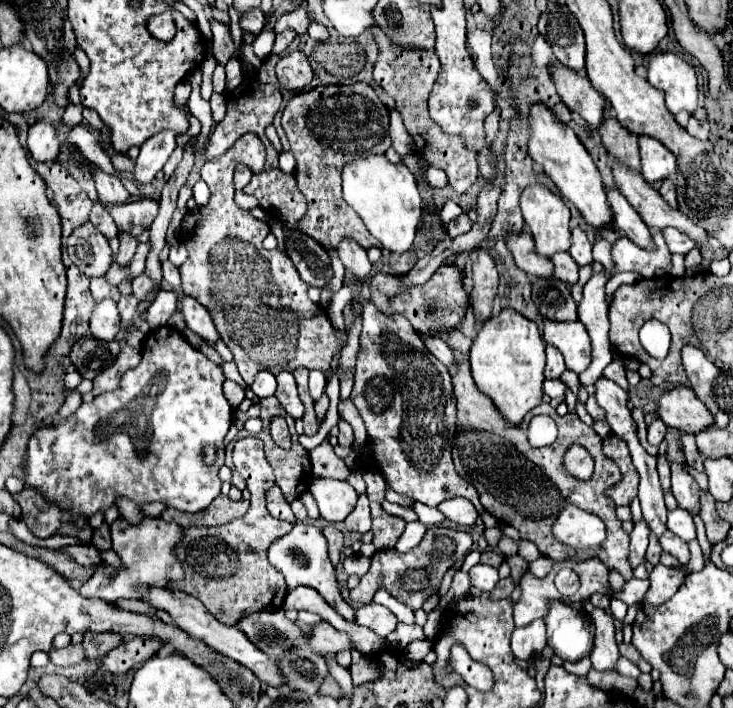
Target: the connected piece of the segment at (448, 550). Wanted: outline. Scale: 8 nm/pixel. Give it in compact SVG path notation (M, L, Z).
M431 526L425 532L425 538L421 540L421 544L405 554L401 554L397 550L375 552L371 558L369 572L359 580L359 586L349 592L351 600L367 604L367 602L371 602L377 586L385 586L385 590L393 598L397 598L399 602L405 602L407 606L417 610L423 606L423 602L431 594L437 592L443 574L451 566L461 562L465 558L465 554L471 550L471 546L473 546L473 538L469 532L457 530L457 528L445 528L445 526Z

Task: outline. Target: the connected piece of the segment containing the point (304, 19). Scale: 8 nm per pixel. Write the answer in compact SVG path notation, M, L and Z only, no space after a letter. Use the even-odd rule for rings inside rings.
M301 6L301 8L297 8L297 10L281 16L281 18L277 20L277 24L275 24L275 32L281 34L283 30L291 28L291 30L297 32L297 36L301 36L301 34L307 32L309 22L311 22L311 20L309 20L309 16L307 16L307 8Z

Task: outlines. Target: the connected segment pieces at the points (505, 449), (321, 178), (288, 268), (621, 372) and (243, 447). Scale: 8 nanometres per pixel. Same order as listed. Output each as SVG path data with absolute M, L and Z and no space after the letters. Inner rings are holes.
M461 360L457 364L457 372L453 376L453 392L457 398L457 434L453 442L453 462L457 474L467 480L471 486L477 488L481 496L483 508L495 516L501 524L511 524L519 530L523 540L531 540L543 556L549 556L551 560L561 560L561 556L567 556L565 548L553 540L551 524L559 516L559 512L571 502L583 510L589 510L591 514L597 514L605 526L607 526L607 542L605 546L597 548L597 556L613 570L617 570L625 580L633 578L633 568L629 564L629 534L621 528L621 520L615 516L615 504L605 494L601 494L605 488L615 486L621 480L621 472L613 460L607 460L603 454L603 440L595 434L593 428L583 424L577 414L565 414L557 416L555 410L549 404L539 404L533 408L521 424L507 422L493 400L479 392L471 378L469 362ZM537 414L547 414L555 420L559 428L559 436L551 446L545 448L533 448L527 442L527 426L529 420ZM569 444L583 444L587 452L591 452L595 460L595 474L591 480L581 482L569 476L561 464L561 454Z
M367 82L351 86L315 86L291 98L283 110L283 130L297 160L295 180L307 200L307 212L295 226L299 232L315 238L325 248L337 248L341 240L351 238L361 248L379 246L367 232L363 220L341 196L341 172L351 160L371 154L385 154L391 146L389 110Z
M255 134L241 136L225 154L207 160L201 168L201 178L211 188L211 200L203 208L197 206L189 210L181 224L181 240L189 250L187 262L179 268L183 294L193 296L209 310L221 340L233 352L239 374L247 384L253 382L259 370L279 374L305 366L325 372L331 366L333 354L339 350L339 340L331 330L325 310L309 300L309 286L297 276L291 258L279 248L263 248L269 224L255 220L233 202L233 170L237 164L249 166L251 172L261 172L265 164L265 146ZM223 272L245 272L247 278L245 284L237 282L233 290L229 290L227 308L223 306ZM237 300L249 300L249 304L237 308ZM225 310L231 318L235 316L235 332L229 330Z
M613 361L609 366L607 366L607 368L605 368L603 376L618 384L628 393L629 383L626 378L625 368L626 367L623 362Z
M255 436L237 440L233 448L233 464L251 492L247 514L215 528L187 528L175 550L185 576L183 580L175 580L171 584L171 590L181 590L195 596L219 622L231 626L253 612L283 608L287 586L281 572L269 564L265 552L273 540L293 528L293 524L273 518L265 508L265 492L275 484L275 476L273 468L265 460L263 442Z

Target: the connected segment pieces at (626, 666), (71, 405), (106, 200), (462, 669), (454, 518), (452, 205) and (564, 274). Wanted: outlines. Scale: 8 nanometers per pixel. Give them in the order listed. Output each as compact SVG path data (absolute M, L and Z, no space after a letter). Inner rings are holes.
M621 658L621 664L617 664L617 666L619 666L617 672L623 674L623 676L629 676L629 678L639 678L641 676L641 670L635 664L631 664L629 660L625 660L625 658Z
M71 391L58 412L58 416L62 418L66 418L67 416L73 414L79 406L82 404L82 396L80 393Z
M93 166L91 176L95 180L95 186L97 186L97 192L99 192L99 200L103 204L125 204L127 202L129 192L123 188L123 184L115 176L103 172L99 166Z
M457 644L451 648L451 658L449 658L449 668L447 670L457 672L465 684L469 684L469 686L473 686L481 692L491 688L493 676L489 672L489 668L471 660L469 654L465 652L465 648L459 648Z
M449 498L445 502L441 502L439 510L455 524L459 526L473 526L479 512L475 510L475 506L471 504L471 500L465 498Z
M447 200L445 202L445 206L441 208L441 218L443 218L443 222L447 224L449 220L453 220L453 218L457 218L461 214L461 208L459 208L459 204L457 202L453 202L453 200Z
M557 252L551 256L551 262L555 264L555 276L567 284L575 284L577 282L577 272L579 266L577 262L571 258L569 252Z

